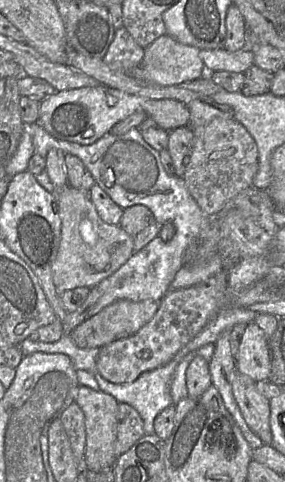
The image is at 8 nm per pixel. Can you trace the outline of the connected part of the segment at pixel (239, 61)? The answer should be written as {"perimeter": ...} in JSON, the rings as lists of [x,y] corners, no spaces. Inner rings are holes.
{"perimeter":[[[224,48],[201,49],[200,57],[204,63],[205,71],[229,71],[244,73],[254,65],[253,51],[249,48],[230,52]]]}

